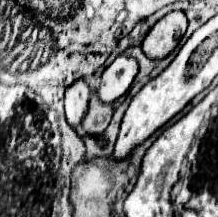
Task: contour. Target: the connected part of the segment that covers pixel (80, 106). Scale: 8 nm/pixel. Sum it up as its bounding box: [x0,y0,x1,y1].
[64,79,90,127]

